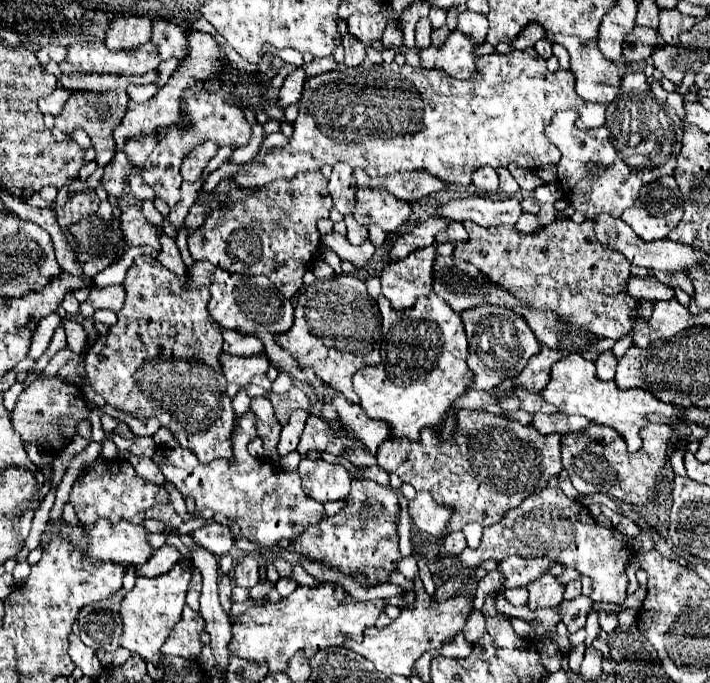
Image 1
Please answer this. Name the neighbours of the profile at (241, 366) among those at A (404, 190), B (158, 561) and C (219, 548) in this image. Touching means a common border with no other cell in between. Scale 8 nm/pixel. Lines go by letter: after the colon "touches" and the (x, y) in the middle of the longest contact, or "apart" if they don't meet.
A: apart
B: apart
C: apart

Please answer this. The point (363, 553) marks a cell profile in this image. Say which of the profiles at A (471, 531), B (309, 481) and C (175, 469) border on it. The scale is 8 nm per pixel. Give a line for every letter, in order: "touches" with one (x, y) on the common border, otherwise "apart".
A: apart
B: touches (350, 489)
C: touches (305, 528)

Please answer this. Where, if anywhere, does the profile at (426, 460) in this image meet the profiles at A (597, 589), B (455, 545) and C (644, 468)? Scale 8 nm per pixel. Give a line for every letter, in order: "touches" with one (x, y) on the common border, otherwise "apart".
A: touches (522, 502)
B: touches (452, 532)
C: touches (560, 452)

